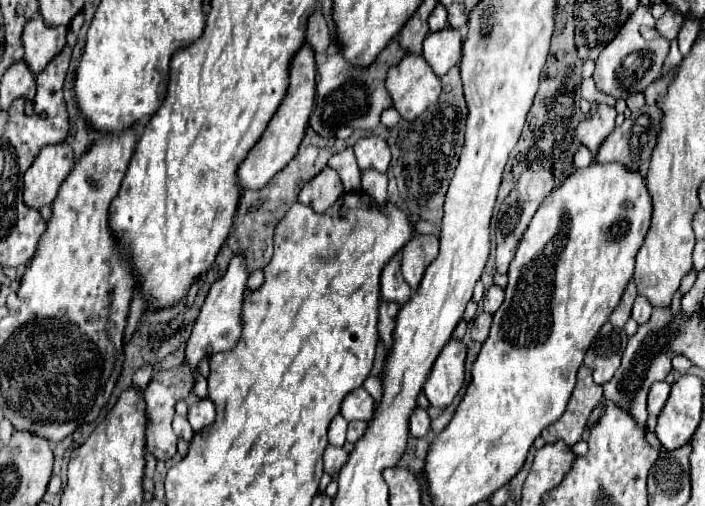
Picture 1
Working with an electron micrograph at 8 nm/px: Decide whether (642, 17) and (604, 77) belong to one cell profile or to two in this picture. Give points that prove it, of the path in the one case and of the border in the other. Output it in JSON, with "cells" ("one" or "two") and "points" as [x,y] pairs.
{"cells":"one","points":[[628,38]]}

